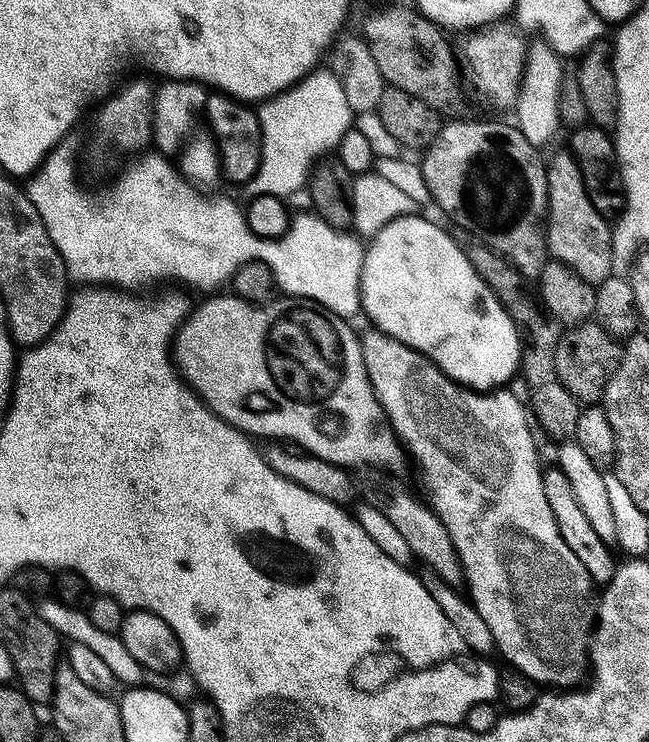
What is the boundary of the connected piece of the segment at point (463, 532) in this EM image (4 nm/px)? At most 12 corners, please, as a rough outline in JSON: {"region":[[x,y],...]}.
{"region":[[374,327],[376,401],[496,651],[576,686],[596,622],[529,409]]}

